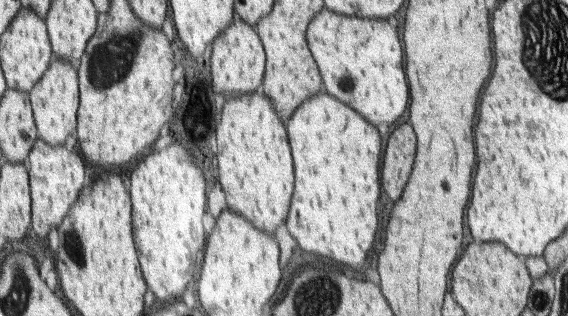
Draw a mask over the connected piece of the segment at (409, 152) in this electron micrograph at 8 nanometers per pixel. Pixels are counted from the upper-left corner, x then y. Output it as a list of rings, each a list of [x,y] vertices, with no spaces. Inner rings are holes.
[[[409,123],[399,125],[389,136],[383,157],[382,184],[383,191],[393,201],[401,199],[409,183],[417,149],[417,134]]]

